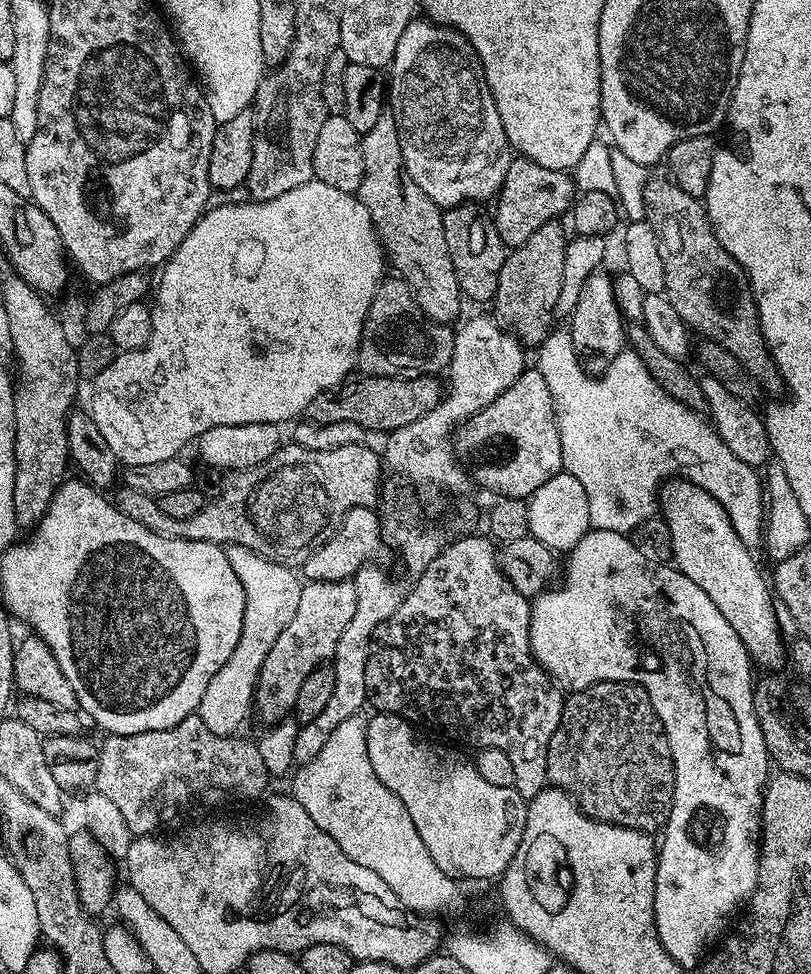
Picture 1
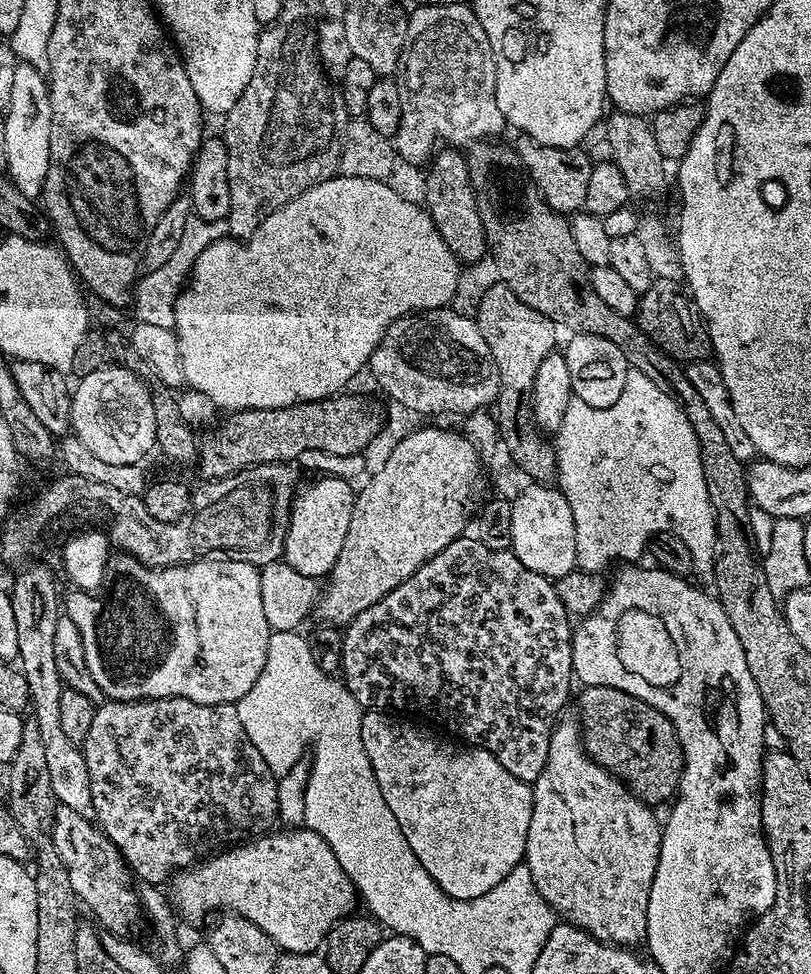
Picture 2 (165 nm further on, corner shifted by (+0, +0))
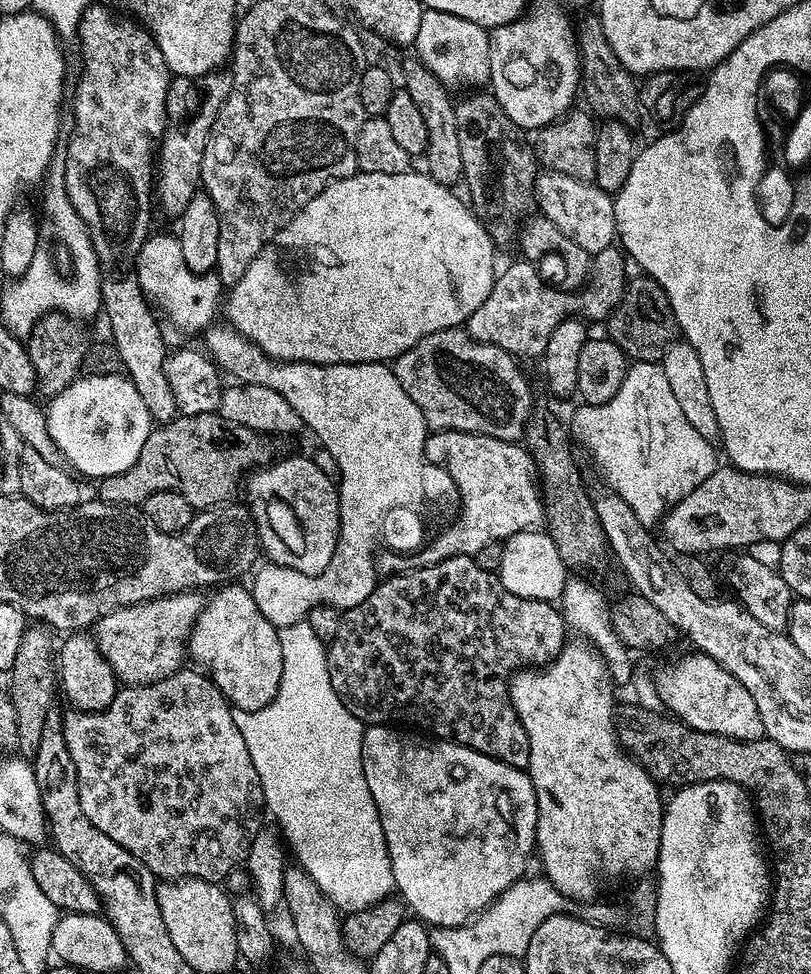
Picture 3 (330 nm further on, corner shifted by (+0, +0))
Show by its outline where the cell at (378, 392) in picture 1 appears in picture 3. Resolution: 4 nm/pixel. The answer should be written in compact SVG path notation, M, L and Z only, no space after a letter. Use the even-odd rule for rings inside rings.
M214 412L177 415L175 420L153 427L130 470L122 470L122 474L106 476L99 481L98 496L107 504L143 506L150 494L170 490L182 494L194 510L214 508L231 497L228 495L240 479L241 483L253 470L272 463L271 442L267 435L227 421Z

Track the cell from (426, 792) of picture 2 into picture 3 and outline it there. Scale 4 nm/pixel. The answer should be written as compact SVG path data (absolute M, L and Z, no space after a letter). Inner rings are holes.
M367 725L362 746L362 766L378 806L396 878L395 889L425 925L458 928L493 904L529 871L528 859L533 859L536 847L536 791L523 768L504 764L451 740L428 738L425 744L416 744L414 737L399 730L404 731L396 726Z

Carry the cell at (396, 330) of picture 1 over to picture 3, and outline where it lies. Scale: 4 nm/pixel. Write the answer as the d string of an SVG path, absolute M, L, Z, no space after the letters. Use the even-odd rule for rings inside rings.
M458 327L426 334L426 338L414 342L410 350L406 350L394 361L391 370L398 382L402 382L402 390L406 390L410 398L414 398L414 406L422 410L429 429L438 432L469 432L520 442L524 439L524 431L534 415L534 409L528 380L516 364L519 364L517 357L498 346L476 340L463 327Z

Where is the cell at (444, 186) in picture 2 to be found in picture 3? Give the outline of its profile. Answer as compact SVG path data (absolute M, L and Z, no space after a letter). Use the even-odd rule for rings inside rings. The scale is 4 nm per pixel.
M409 58L404 64L404 84L403 91L414 98L414 103L418 105L418 111L422 113L422 119L426 122L426 134L428 135L428 150L426 161L428 160L427 175L439 184L456 186L461 183L464 167L462 166L462 149L458 147L458 122L454 118L456 109L453 97L448 97L449 85L443 84L438 77L421 60Z

